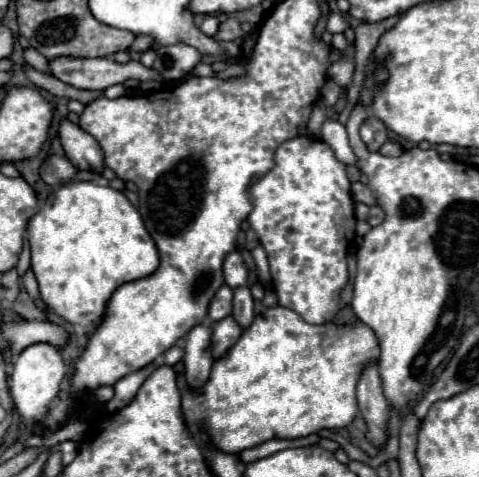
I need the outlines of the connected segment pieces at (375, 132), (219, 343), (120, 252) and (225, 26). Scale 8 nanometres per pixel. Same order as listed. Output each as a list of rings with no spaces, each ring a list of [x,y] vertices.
[[[369,115],[365,119],[365,123],[361,125],[359,135],[361,135],[361,141],[367,145],[369,151],[379,151],[379,147],[387,141],[387,127],[379,119]]]
[[[225,317],[217,323],[213,323],[213,337],[211,337],[213,357],[215,359],[223,357],[227,353],[227,349],[233,347],[233,343],[237,343],[241,333],[243,333],[243,329],[237,327],[237,321],[233,317]]]
[[[71,181],[53,191],[41,211],[29,219],[27,239],[31,247],[31,271],[39,283],[41,299],[71,325],[97,323],[117,287],[151,275],[159,265],[157,247],[149,237],[139,211],[121,191],[93,181]]]
[[[229,17],[227,21],[223,21],[223,23],[219,25],[219,31],[217,31],[215,39],[217,39],[217,41],[235,41],[235,39],[239,39],[241,35],[243,35],[243,31],[241,31],[241,21],[235,19],[235,17]]]

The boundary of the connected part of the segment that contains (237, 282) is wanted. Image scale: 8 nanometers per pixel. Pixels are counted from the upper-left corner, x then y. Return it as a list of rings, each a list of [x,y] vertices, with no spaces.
[[[231,251],[225,261],[223,261],[223,275],[225,275],[225,283],[235,289],[241,285],[247,285],[247,265],[241,259],[239,251]]]

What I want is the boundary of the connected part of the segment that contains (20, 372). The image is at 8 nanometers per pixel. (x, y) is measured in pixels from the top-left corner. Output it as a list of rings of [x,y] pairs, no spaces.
[[[33,343],[33,345],[25,347],[25,351],[21,351],[17,355],[13,373],[9,377],[9,391],[11,391],[17,413],[23,419],[41,421],[49,409],[49,403],[59,395],[65,373],[67,373],[67,365],[65,365],[59,349],[53,347],[51,343]]]

